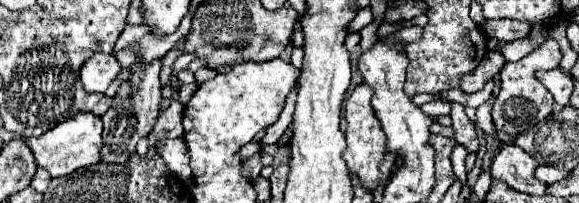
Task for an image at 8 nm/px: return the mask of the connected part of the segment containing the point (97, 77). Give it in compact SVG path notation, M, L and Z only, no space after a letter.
M93 54L81 68L81 82L87 92L105 92L115 80L119 64L113 54Z

